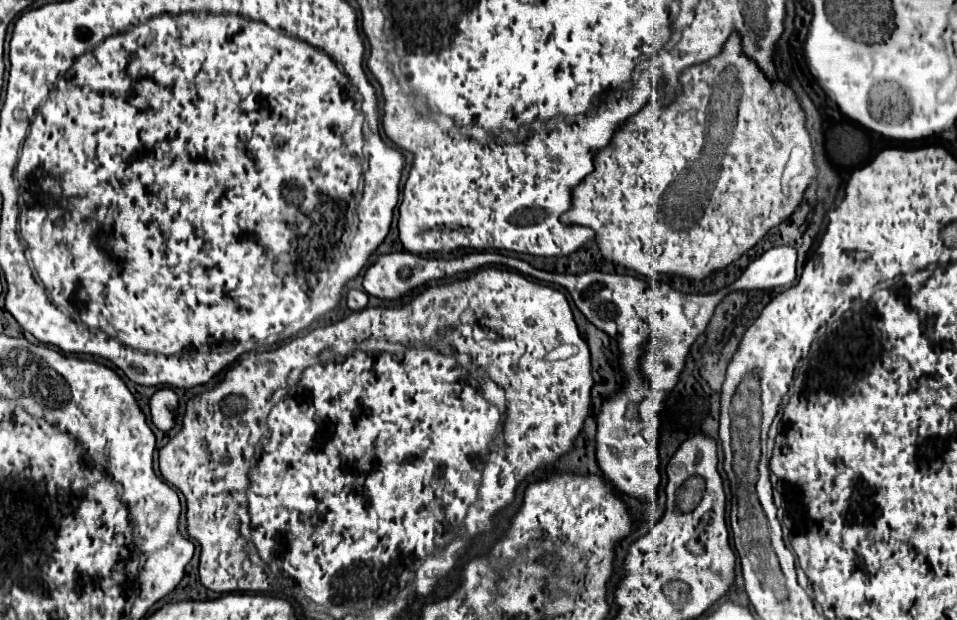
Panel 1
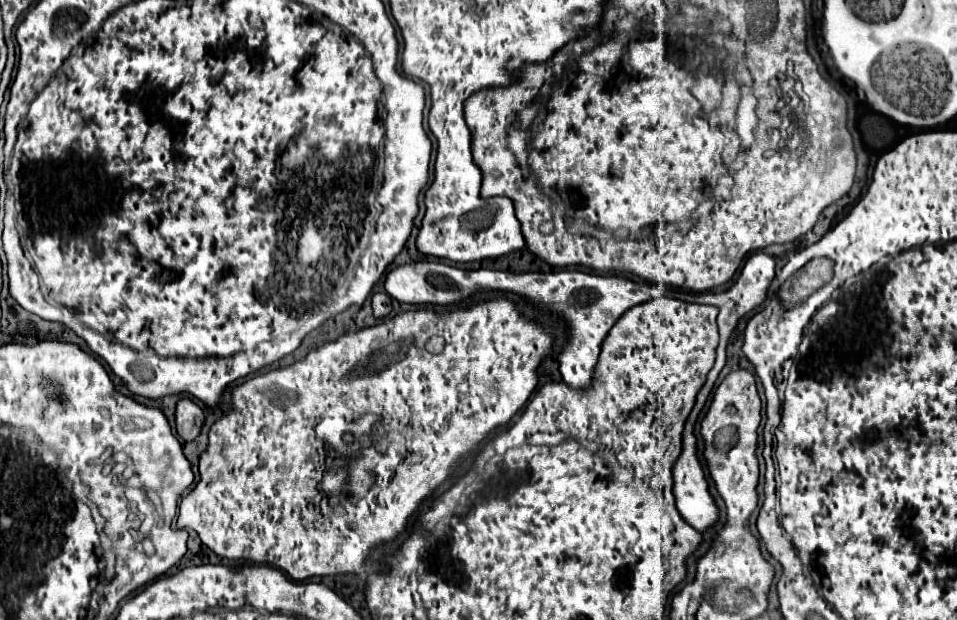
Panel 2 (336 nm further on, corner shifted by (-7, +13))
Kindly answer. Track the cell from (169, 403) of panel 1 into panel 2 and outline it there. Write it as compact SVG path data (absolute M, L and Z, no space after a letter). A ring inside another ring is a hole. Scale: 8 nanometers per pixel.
M181 399L177 403L175 417L177 417L177 433L183 441L193 441L199 437L205 415L191 399Z

